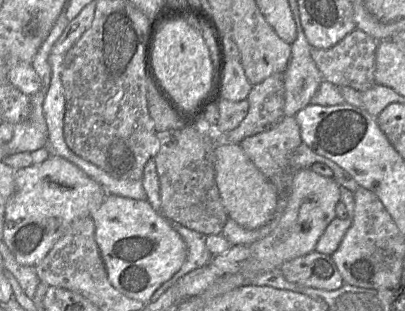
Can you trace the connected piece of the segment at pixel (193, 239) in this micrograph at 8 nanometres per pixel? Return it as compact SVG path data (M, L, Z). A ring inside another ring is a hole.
M172 223L172 225L186 244L187 255L180 269L170 278L170 286L187 273L209 264L213 257L206 247L205 235L177 223Z

